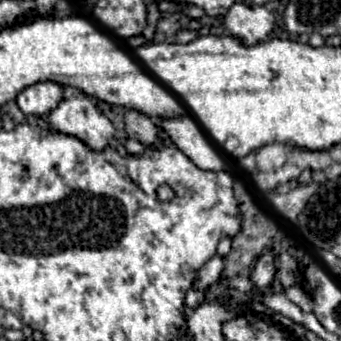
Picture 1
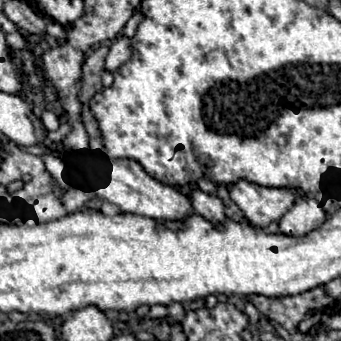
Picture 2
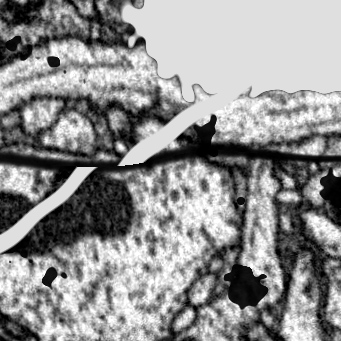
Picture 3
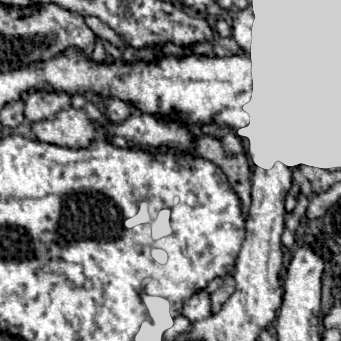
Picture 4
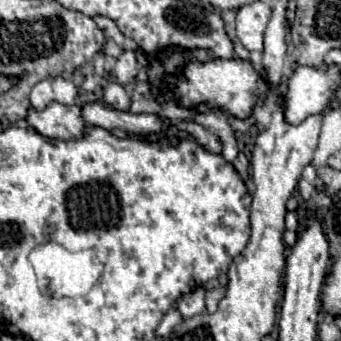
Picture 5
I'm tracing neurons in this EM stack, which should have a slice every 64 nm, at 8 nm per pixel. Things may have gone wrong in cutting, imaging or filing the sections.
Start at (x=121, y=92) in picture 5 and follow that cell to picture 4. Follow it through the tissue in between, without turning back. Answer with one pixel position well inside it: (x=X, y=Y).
(x=119, y=113)

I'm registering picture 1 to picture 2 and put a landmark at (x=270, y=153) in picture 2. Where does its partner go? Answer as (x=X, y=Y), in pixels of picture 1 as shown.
(x=64, y=166)

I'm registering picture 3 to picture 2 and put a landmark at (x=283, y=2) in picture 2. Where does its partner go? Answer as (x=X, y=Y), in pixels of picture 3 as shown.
(x=41, y=324)

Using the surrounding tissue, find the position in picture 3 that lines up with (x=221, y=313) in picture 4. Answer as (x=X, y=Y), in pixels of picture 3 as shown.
(x=220, y=300)

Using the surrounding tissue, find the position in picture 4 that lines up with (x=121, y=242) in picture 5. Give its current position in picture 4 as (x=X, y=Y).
(x=120, y=248)

